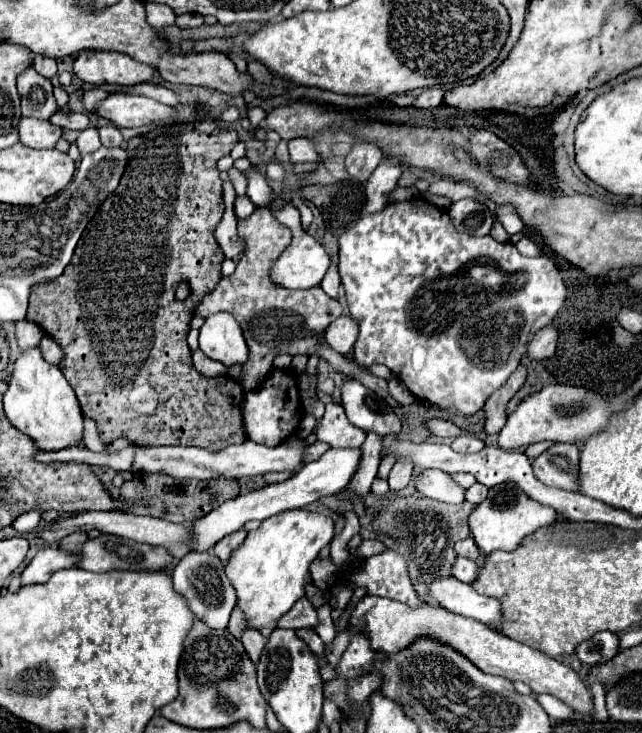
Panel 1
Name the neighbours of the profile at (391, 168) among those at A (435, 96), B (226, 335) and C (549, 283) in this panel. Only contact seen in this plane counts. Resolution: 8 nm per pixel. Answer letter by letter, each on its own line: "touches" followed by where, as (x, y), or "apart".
A: apart
B: apart
C: touches (375, 212)

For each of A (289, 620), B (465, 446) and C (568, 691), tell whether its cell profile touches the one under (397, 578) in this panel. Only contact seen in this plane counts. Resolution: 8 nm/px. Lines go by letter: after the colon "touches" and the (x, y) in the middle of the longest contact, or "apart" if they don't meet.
A: apart
B: apart
C: touches (396, 600)

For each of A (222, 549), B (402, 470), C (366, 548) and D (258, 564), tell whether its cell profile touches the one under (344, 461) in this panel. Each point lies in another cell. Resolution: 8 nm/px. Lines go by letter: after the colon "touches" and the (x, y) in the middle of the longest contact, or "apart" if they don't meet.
A: touches (226, 535)
B: apart
C: apart
D: touches (282, 512)

